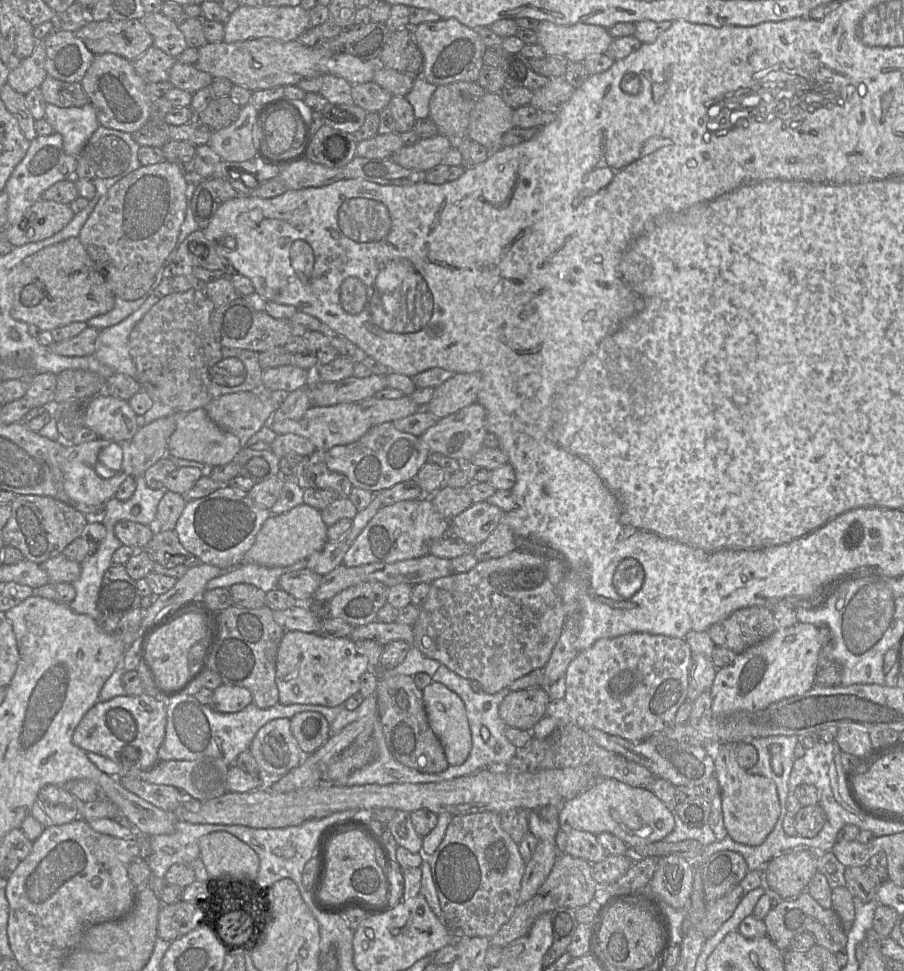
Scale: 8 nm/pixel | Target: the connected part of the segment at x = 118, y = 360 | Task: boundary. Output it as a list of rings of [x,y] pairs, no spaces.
[[[164,276],[154,293],[132,314],[116,325],[99,330],[93,355],[114,373],[127,374],[136,379],[136,367],[128,350],[128,339],[134,325],[161,298],[172,293],[170,278]]]

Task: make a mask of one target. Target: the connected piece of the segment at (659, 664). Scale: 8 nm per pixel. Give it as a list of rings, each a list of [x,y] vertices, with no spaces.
[[[634,632],[617,637],[598,639],[591,647],[577,653],[567,667],[564,676],[566,684],[564,699],[569,706],[570,722],[582,730],[593,727],[608,734],[619,736],[630,741],[642,741],[657,733],[661,733],[665,728],[672,725],[678,709],[687,700],[691,658],[692,651],[685,639],[682,638],[674,638],[644,632]]]

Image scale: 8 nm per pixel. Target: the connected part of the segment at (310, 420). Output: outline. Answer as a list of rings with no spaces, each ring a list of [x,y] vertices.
[[[340,403],[332,406],[311,406],[299,420],[268,422],[277,435],[292,433],[311,441],[316,450],[327,452],[338,445],[348,445],[359,440],[373,426],[359,403]]]

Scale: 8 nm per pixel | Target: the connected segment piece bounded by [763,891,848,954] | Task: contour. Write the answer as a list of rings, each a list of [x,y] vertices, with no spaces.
[[[807,891],[802,892],[794,899],[775,900],[775,905],[763,919],[766,925],[766,936],[781,951],[790,948],[791,940],[802,932],[811,933],[815,943],[832,953],[845,950],[847,933],[842,926],[837,913],[832,909],[823,908]]]

